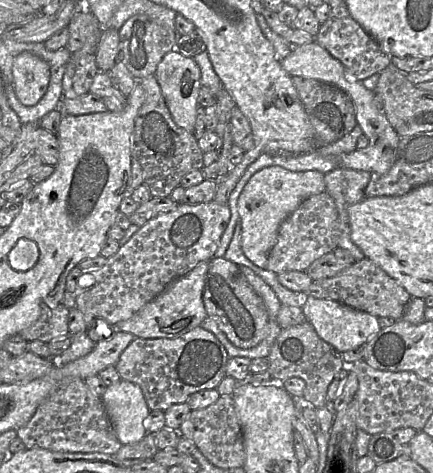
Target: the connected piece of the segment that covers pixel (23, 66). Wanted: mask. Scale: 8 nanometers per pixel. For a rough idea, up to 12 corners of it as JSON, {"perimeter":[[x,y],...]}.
{"perimeter":[[22,52],[12,65],[15,95],[24,106],[44,96],[50,67]]}

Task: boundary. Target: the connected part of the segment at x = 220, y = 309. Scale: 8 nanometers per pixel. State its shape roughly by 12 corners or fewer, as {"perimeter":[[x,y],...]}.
{"perimeter":[[208,261],[203,303],[236,347],[266,337],[267,309],[234,262]]}

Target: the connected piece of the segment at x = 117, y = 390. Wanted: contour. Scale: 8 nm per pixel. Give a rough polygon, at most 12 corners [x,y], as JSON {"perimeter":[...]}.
{"perimeter":[[121,379],[101,399],[122,445],[148,433],[141,388]]}

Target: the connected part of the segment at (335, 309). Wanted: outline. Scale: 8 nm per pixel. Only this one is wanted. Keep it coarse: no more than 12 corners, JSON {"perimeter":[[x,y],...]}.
{"perimeter":[[308,296],[302,311],[340,353],[365,345],[378,317]]}

